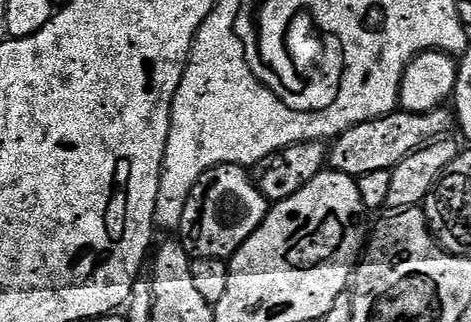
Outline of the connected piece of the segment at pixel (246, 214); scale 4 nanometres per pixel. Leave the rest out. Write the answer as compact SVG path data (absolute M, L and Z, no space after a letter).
M238 164L214 166L207 170L197 180L197 184L191 189L191 195L185 204L185 216L181 216L181 224L177 231L178 241L182 242L185 252L196 258L222 258L229 260L257 232L259 225L265 220L269 203L267 197L255 187L255 179L244 167Z

